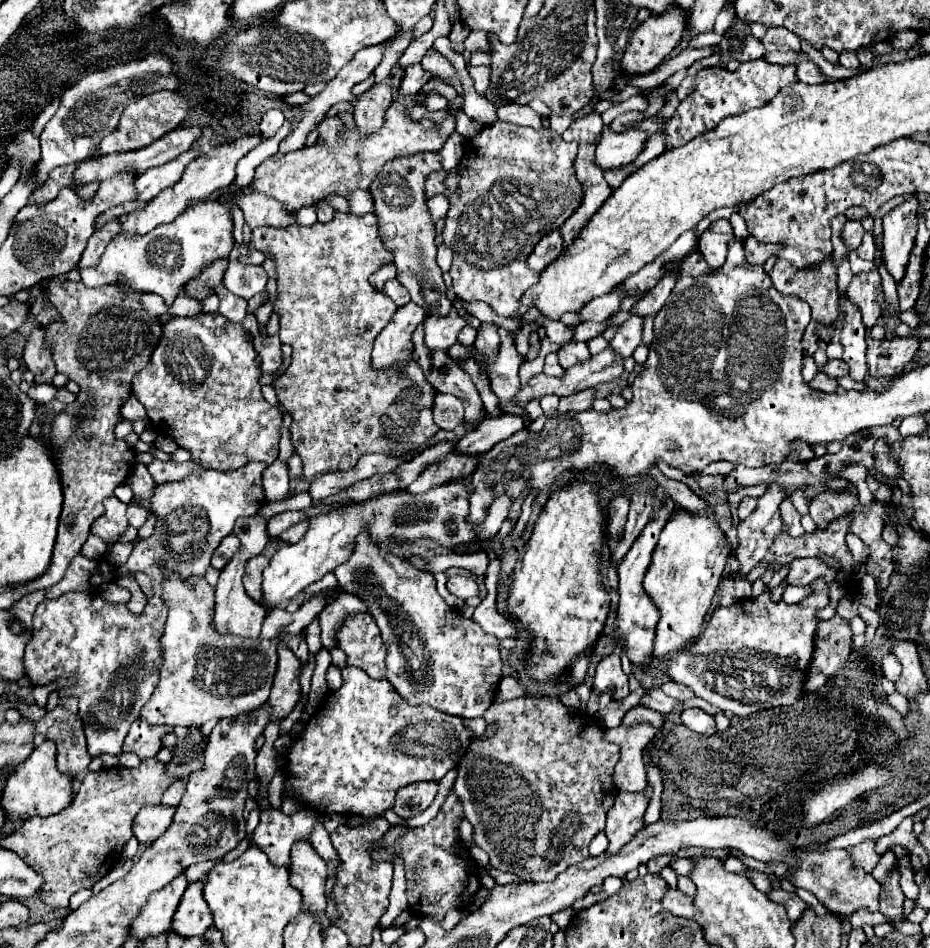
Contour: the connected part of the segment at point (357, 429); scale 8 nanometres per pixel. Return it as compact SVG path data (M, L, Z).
M336 212L334 220L328 222L328 224L312 224L312 226L292 224L288 228L256 228L256 232L252 232L252 242L254 242L256 250L260 250L264 256L272 256L274 262L276 262L278 298L272 304L272 312L278 314L278 320L280 320L280 342L292 346L292 364L274 382L274 390L278 394L278 400L292 414L290 436L292 436L292 444L294 444L296 454L302 458L304 476L314 478L316 474L326 474L326 472L332 472L332 470L350 470L358 462L360 454L366 454L366 452L408 452L408 448L416 448L416 444L424 444L424 440L430 440L440 430L432 420L432 402L434 402L436 390L428 384L428 380L424 380L424 374L420 372L420 366L410 358L410 360L406 360L406 366L402 370L396 370L396 368L378 368L376 370L376 368L372 368L370 352L372 352L374 338L376 338L378 330L382 330L388 324L388 320L392 320L392 316L398 308L396 304L392 304L392 300L388 300L382 292L378 292L368 282L370 274L376 272L376 268L380 268L380 264L392 262L392 252L384 252L384 246L380 244L380 238L378 238L378 232L376 232L376 216L372 216L372 214L348 216L348 214Z

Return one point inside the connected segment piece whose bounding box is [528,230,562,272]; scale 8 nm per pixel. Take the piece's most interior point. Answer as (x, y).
(549, 249)

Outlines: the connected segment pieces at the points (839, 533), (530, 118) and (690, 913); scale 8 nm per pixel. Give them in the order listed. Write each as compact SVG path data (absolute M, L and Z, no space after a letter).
M840 518L840 520L832 522L824 532L820 532L820 530L816 528L814 534L804 534L804 536L800 536L800 538L792 538L792 536L788 536L788 534L782 532L782 534L780 534L780 540L772 546L772 556L766 556L756 568L752 568L752 572L748 572L748 574L744 576L744 580L750 582L750 584L754 584L756 580L760 580L760 578L764 576L764 572L768 570L768 564L770 564L770 562L774 562L772 570L778 572L782 566L788 566L788 564L790 564L792 560L796 560L796 558L816 558L816 556L830 556L830 558L834 558L834 560L840 562L840 572L848 572L848 574L854 572L854 560L852 560L852 554L850 554L850 550L848 550L848 546L846 546L848 526L850 526L850 518Z
M502 104L496 110L496 116L500 122L510 122L510 124L520 124L520 126L532 126L534 129L543 128L542 119L527 105Z
M668 888L664 898L662 898L662 906L666 910L670 910L676 916L682 918L696 918L696 908L692 908L692 898L686 896L684 892L680 892L678 888Z

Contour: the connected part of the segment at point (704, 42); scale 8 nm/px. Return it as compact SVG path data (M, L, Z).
M714 31L699 34L691 39L688 44L689 48L708 47L712 45L719 45L723 35L717 34Z

